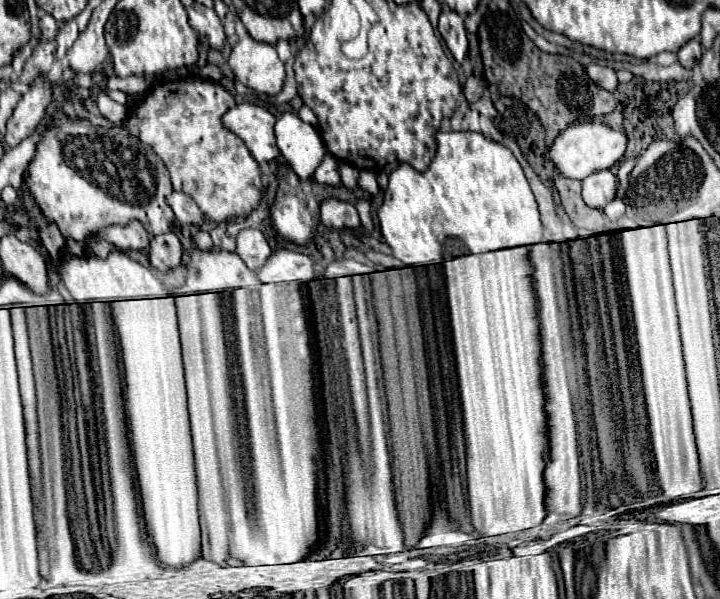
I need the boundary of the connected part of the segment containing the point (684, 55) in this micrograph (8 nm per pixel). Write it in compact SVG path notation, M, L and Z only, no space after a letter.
M698 37L690 39L690 41L678 51L678 61L680 61L680 65L686 67L686 69L692 69L694 63L700 61L700 57L702 57L702 45L700 45L700 39L698 39Z

